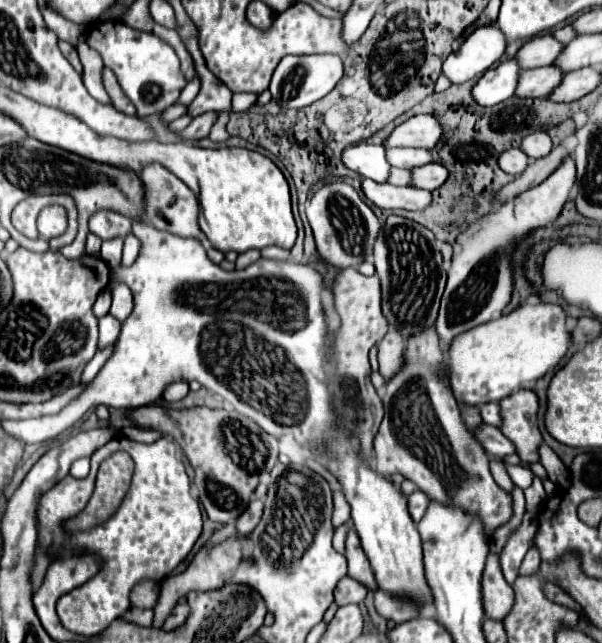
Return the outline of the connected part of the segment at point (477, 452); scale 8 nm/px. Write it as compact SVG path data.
M434 329L408 339L402 369L386 383L384 419L374 439L376 461L388 467L388 475L400 473L414 481L430 499L460 505L468 513L480 513L486 533L506 523L512 515L512 497L492 479L484 449L468 435L458 401L450 387L450 373Z

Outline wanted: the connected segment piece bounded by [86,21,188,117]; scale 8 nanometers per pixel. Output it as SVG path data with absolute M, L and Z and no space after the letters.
M96 21L90 29L90 35L86 37L86 43L96 49L104 65L116 73L118 83L134 103L138 117L166 111L178 101L182 89L188 83L180 69L176 51L152 33L126 27L126 23L120 21Z

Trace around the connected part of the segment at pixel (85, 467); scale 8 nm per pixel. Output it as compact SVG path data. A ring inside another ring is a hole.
M84 457L76 459L72 463L72 467L70 467L70 475L72 477L86 477L88 471L90 471L90 459L84 459Z

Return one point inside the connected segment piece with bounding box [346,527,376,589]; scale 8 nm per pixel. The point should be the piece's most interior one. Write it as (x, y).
(358, 567)

